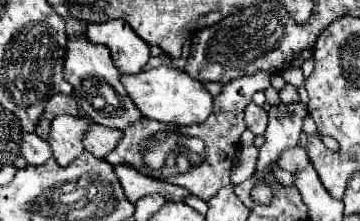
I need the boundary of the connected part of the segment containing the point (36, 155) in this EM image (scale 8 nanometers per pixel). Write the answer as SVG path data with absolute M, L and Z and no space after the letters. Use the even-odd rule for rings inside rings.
M32 132L32 134L22 134L20 154L26 158L28 164L34 164L34 166L46 162L46 160L52 156L48 142L42 140L40 136L36 136L34 132Z

